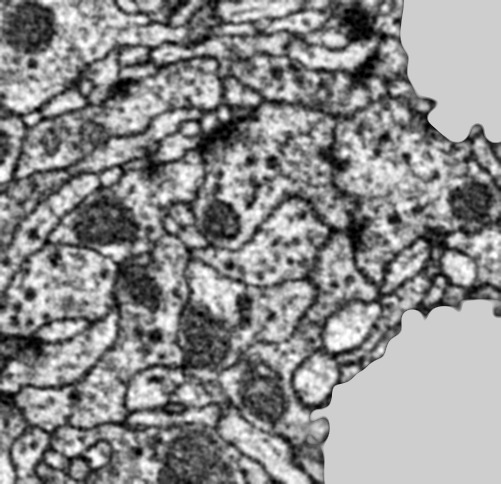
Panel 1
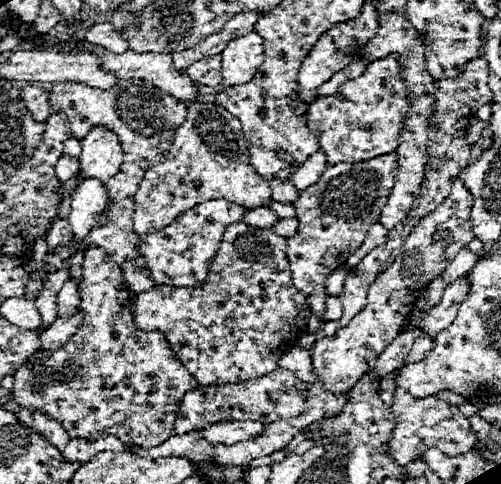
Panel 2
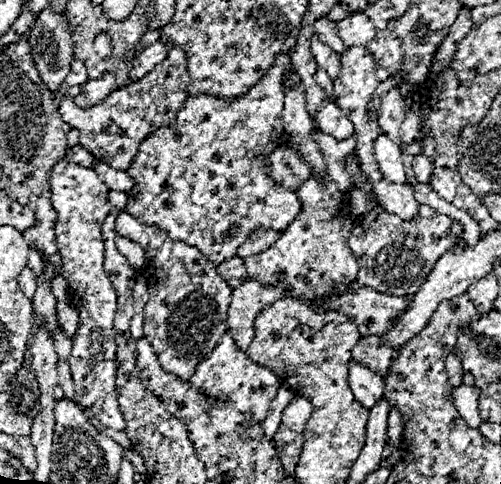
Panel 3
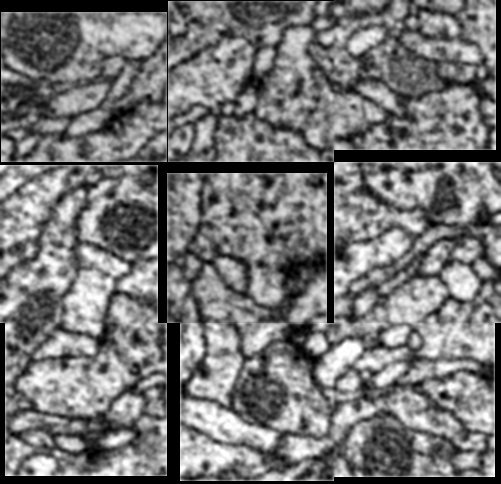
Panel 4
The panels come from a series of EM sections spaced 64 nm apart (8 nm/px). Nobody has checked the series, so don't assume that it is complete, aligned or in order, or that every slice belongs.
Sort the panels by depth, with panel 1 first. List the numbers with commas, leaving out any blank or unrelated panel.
1, 2, 3, 4

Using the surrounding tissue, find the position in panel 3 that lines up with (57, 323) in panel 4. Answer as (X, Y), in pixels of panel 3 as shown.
(268, 434)

